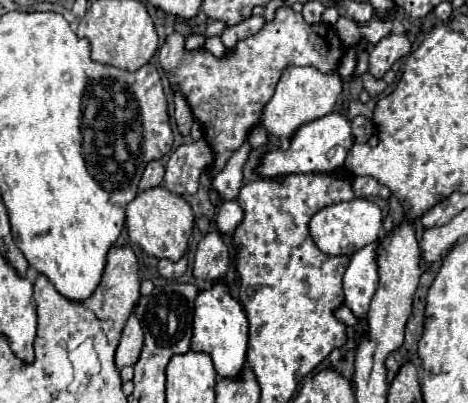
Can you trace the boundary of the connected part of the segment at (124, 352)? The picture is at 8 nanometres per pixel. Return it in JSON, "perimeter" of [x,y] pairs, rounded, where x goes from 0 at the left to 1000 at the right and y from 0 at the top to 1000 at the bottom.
{"perimeter":[[[278,782],[278,792],[269,797],[269,811],[261,821],[252,866],[248,866],[248,911],[252,916],[261,916],[269,906],[286,906],[295,896],[299,871],[303,871],[303,846],[308,846],[303,811],[299,811],[291,782]]]}

